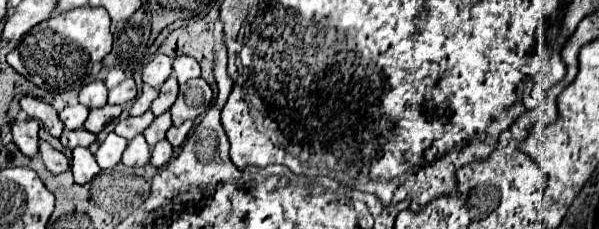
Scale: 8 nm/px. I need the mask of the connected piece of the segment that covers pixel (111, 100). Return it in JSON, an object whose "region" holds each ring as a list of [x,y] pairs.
{"region":[[[132,77],[124,79],[120,85],[108,91],[108,105],[124,105],[136,97],[136,83]]]}

